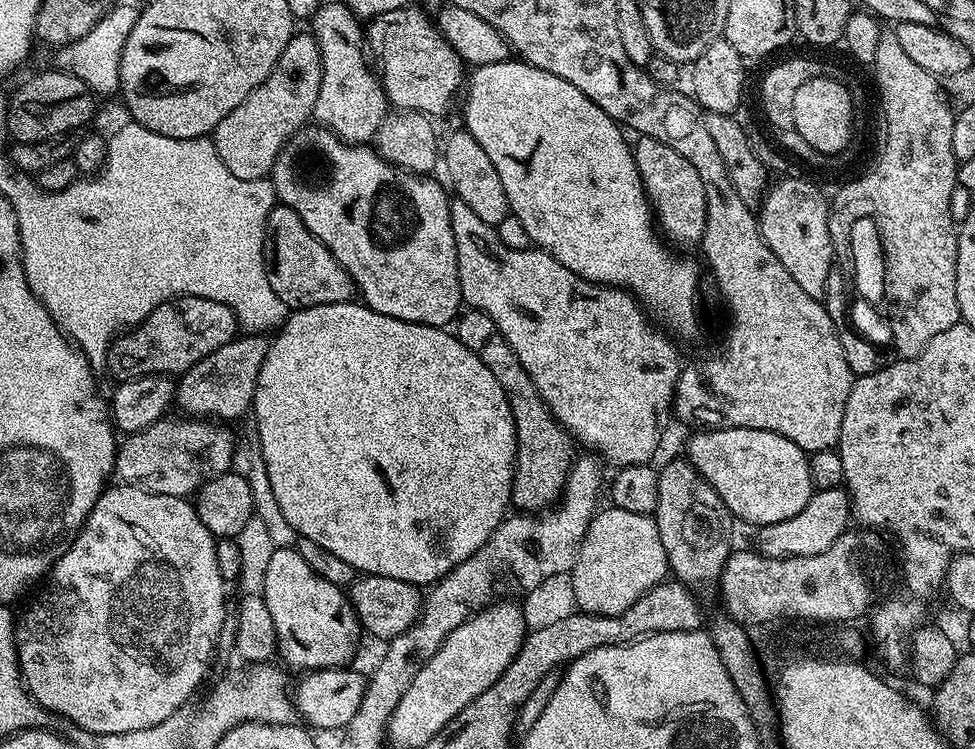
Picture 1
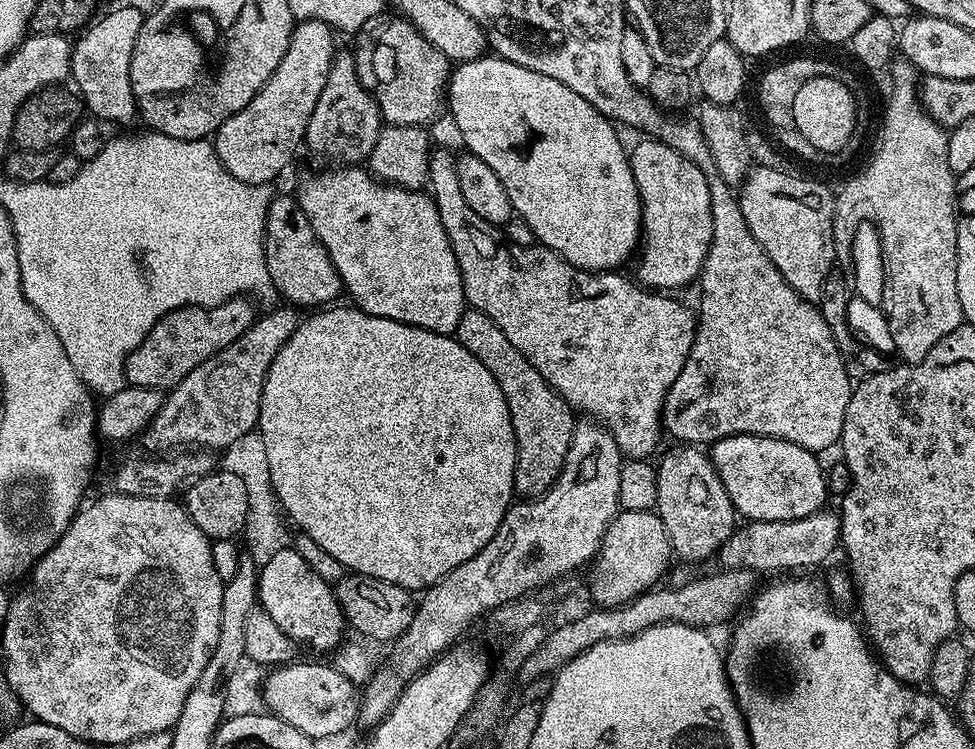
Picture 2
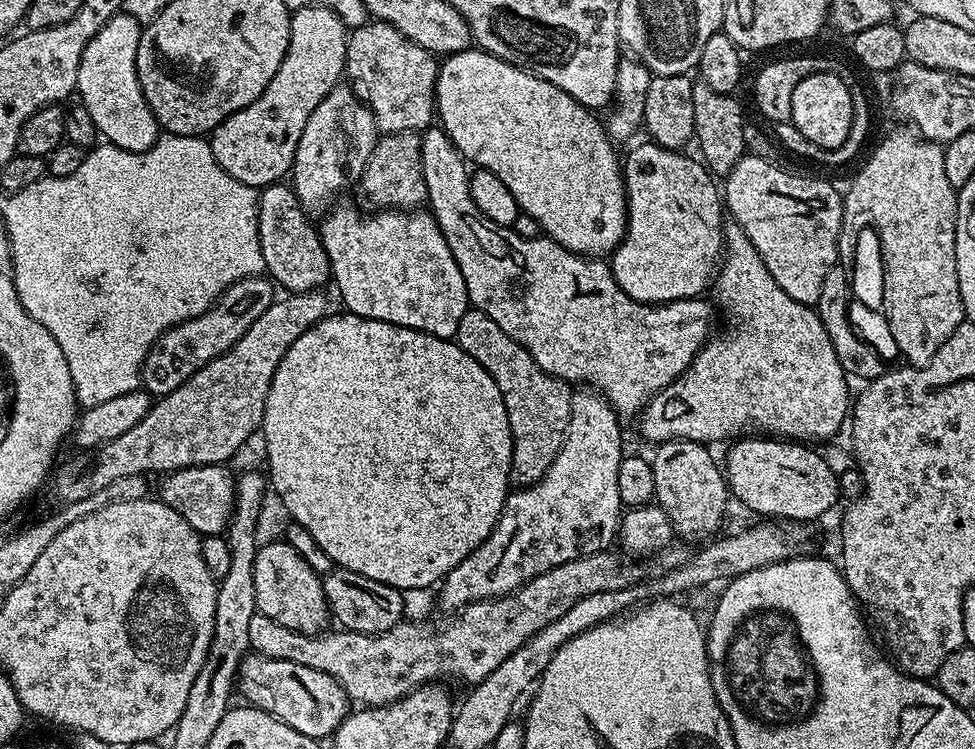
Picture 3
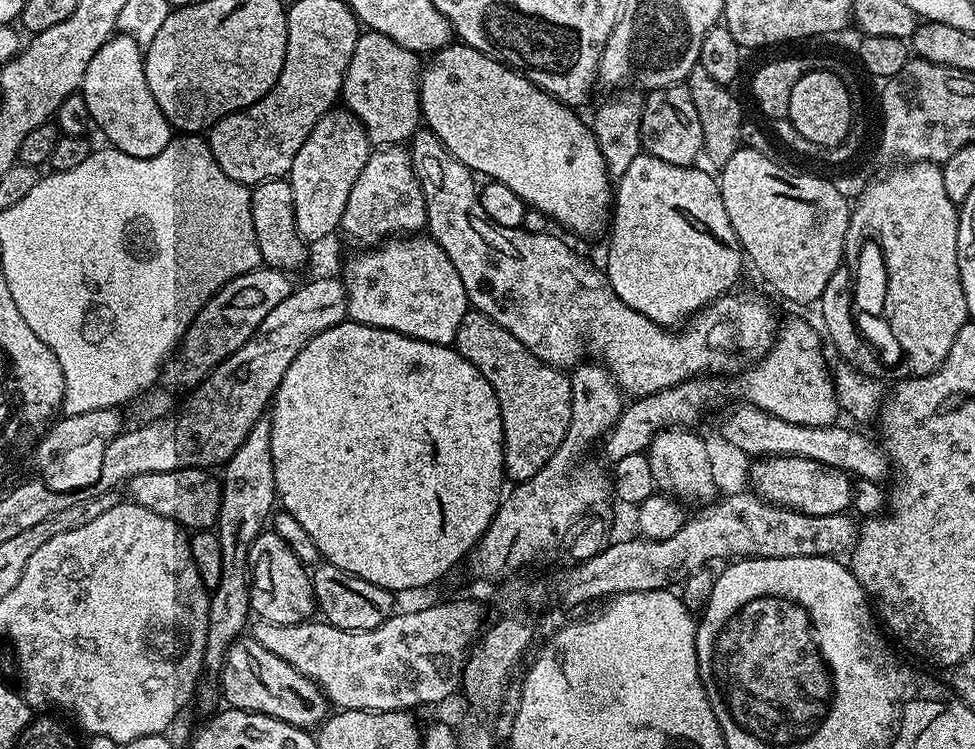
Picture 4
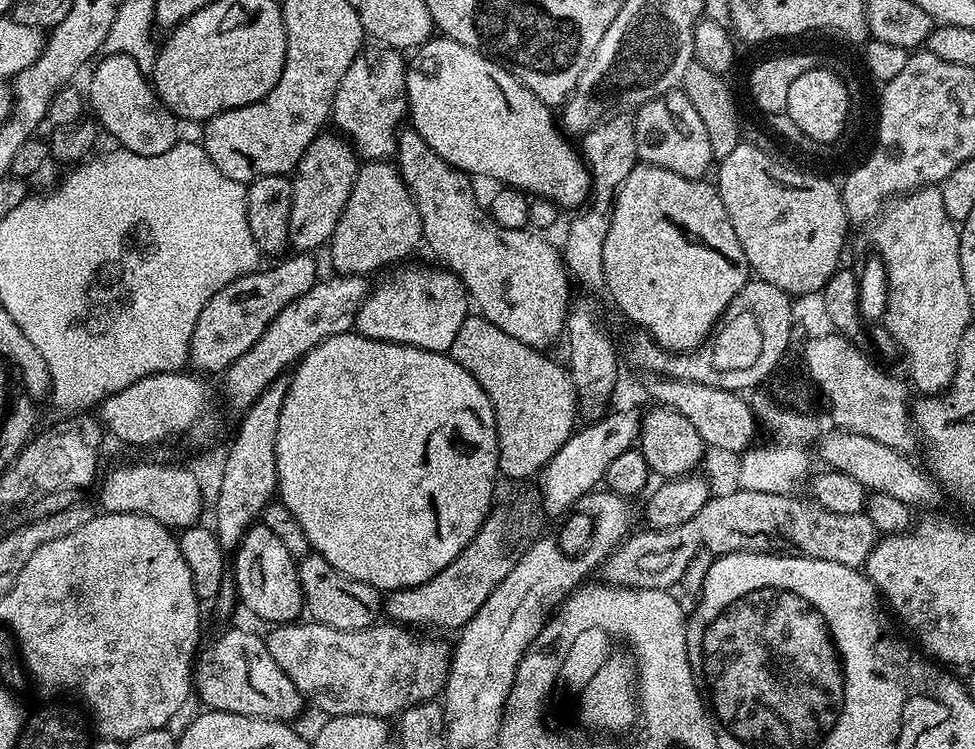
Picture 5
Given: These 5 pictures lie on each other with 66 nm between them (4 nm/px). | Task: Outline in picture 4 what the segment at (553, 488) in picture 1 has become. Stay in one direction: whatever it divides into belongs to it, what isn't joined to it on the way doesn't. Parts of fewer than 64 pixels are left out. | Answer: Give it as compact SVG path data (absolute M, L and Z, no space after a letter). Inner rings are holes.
M475 310L462 318L454 347L494 386L502 410L505 477L512 482L534 478L566 438L570 426L571 379L561 369L542 362L526 350L514 334L498 326L489 316Z

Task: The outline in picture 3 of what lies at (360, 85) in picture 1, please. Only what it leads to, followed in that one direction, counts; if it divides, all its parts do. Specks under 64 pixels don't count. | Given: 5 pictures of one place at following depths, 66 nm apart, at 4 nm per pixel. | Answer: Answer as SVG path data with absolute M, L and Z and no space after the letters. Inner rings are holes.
M337 86L330 90L330 94L318 102L318 110L310 114L310 122L306 122L302 138L298 138L290 183L300 200L300 207L309 214L323 213L343 188L351 184L353 187L364 173L377 139L374 114L352 93L351 87Z

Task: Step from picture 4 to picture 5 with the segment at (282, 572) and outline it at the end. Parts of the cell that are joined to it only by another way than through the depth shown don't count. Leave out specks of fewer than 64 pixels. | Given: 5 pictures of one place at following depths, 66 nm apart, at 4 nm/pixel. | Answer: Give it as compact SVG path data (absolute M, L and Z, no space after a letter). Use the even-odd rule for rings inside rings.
M263 522L253 524L252 529L240 539L240 547L234 553L236 572L234 583L241 605L245 604L260 620L269 620L269 625L279 626L297 619L296 616L305 611L302 586L299 584L299 570L297 557L292 556L283 546L281 539L269 530Z

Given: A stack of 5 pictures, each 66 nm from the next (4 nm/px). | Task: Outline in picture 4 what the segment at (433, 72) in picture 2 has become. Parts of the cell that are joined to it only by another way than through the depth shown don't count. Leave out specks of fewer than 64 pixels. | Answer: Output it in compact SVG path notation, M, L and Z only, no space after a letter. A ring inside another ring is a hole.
M361 31L344 75L342 100L349 112L362 122L369 141L376 146L403 145L421 127L420 73L422 60L417 53L398 46L386 34Z

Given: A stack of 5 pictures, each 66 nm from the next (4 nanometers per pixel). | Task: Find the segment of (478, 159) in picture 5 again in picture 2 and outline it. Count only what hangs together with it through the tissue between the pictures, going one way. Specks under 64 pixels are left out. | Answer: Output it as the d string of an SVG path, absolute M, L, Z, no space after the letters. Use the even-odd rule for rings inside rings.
M485 54L476 60L465 60L457 63L451 69L448 77L446 108L447 111L452 111L452 120L456 123L456 128L460 131L465 146L468 147L465 149L471 155L482 158L482 162L486 162L486 166L490 166L490 170L494 170L494 174L498 174L498 182L502 182L506 194L510 194L513 213L519 219L524 220L526 226L530 226L530 230L534 230L537 241L543 247L549 248L551 252L556 252L566 262L570 262L576 268L587 272L620 270L625 267L623 264L628 259L630 259L629 261L633 259L640 243L642 225L640 222L640 195L638 194L638 186L634 182L632 167L628 161L629 153L626 151L626 144L624 148L619 134L616 133L618 131L617 125L608 117L603 116L597 108L590 106L590 102L586 102L586 98L582 98L582 94L574 94L574 90L570 90L570 86L562 86L562 82L558 82L558 78L538 74L525 64L515 64L502 59L501 56Z

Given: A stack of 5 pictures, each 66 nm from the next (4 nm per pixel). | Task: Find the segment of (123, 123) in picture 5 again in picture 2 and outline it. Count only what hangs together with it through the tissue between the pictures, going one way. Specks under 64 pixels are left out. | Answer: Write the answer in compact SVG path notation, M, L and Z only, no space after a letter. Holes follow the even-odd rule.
M120 4L120 7L106 13L102 18L97 17L73 43L71 54L70 78L80 93L81 99L95 119L110 124L110 122L128 122L137 115L136 96L130 86L130 58L133 56L134 42L144 24L145 13L138 8Z

